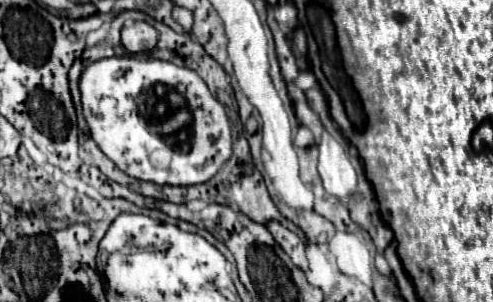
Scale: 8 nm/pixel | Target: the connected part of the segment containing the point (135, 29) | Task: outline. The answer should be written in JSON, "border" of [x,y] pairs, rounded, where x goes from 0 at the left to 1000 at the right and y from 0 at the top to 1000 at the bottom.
{"border":[[[274,70],[245,96],[245,142],[262,175],[298,175],[318,149],[318,103],[294,70]]]}

